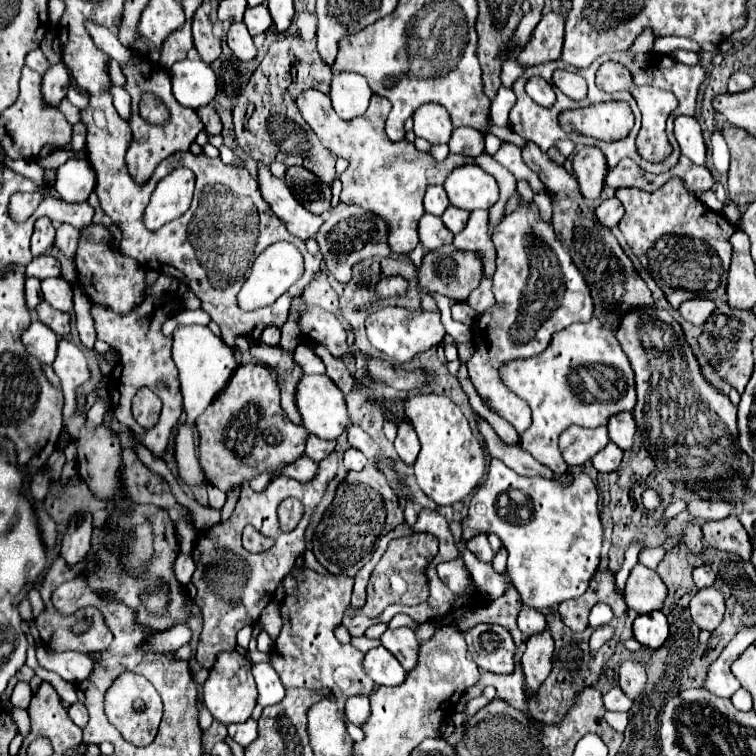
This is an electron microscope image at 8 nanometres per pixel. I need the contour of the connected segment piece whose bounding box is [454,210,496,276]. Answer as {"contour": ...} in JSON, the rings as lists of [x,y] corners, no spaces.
{"contour":[[[472,210],[464,230],[454,236],[454,246],[464,248],[464,250],[482,252],[484,254],[484,274],[492,276],[496,254],[494,254],[494,244],[486,234],[486,224],[488,224],[488,212],[486,210]]]}

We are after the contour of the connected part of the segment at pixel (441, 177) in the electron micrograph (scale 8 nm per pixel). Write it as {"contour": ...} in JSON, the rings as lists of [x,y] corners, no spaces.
{"contour":[[[318,90],[302,92],[296,102],[302,118],[316,132],[320,142],[332,154],[350,162],[348,170],[340,176],[340,202],[356,204],[366,212],[378,214],[378,218],[382,218],[388,224],[388,246],[392,254],[410,254],[418,246],[416,226],[420,216],[424,214],[422,198],[426,188],[432,184],[444,184],[454,166],[474,162],[474,158],[450,152],[444,162],[436,162],[430,154],[418,152],[412,142],[390,142],[384,132],[384,122],[390,114],[390,102],[376,94],[372,96],[364,116],[358,116],[354,120],[338,118],[330,104],[330,98]]]}

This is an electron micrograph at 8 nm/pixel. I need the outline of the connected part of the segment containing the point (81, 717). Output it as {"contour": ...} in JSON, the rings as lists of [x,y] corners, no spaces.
{"contour":[[[82,702],[70,704],[70,706],[68,706],[68,716],[70,716],[70,720],[72,720],[76,726],[80,726],[80,728],[88,722],[88,710],[86,710],[86,706],[84,706]]]}

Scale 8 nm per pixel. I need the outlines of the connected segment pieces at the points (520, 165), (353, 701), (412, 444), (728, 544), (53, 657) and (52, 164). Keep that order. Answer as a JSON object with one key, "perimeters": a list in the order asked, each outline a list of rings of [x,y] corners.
{"perimeters":[[[[504,142],[502,148],[500,148],[500,154],[494,154],[494,160],[500,162],[504,168],[508,168],[508,170],[514,174],[516,180],[528,180],[534,192],[540,192],[540,190],[546,192],[544,186],[542,186],[542,182],[538,180],[538,176],[524,164],[518,146]]],[[[354,696],[346,701],[346,716],[352,724],[364,726],[364,720],[368,720],[370,714],[370,701],[367,696]]],[[[402,422],[398,426],[398,436],[394,440],[394,448],[396,448],[396,452],[398,452],[398,456],[400,456],[400,460],[404,464],[408,464],[408,466],[414,464],[414,460],[416,460],[416,456],[420,452],[420,444],[418,444],[418,436],[412,430],[410,424]]],[[[730,514],[724,520],[716,520],[716,522],[706,522],[702,526],[704,538],[718,550],[724,552],[732,552],[738,554],[744,560],[750,560],[752,554],[752,546],[750,546],[750,538],[744,530],[744,526],[738,522],[738,518],[734,514]]],[[[38,646],[36,658],[42,668],[56,672],[70,684],[76,684],[76,682],[82,682],[84,678],[88,678],[88,674],[92,674],[92,668],[94,668],[92,656],[86,652],[56,654],[44,646]]],[[[62,150],[62,152],[52,152],[52,154],[44,156],[42,160],[38,160],[38,164],[40,164],[42,168],[52,168],[52,170],[56,170],[58,166],[62,166],[64,162],[68,162],[68,160],[72,160],[72,158],[86,158],[86,156],[88,156],[86,150]]]]}

